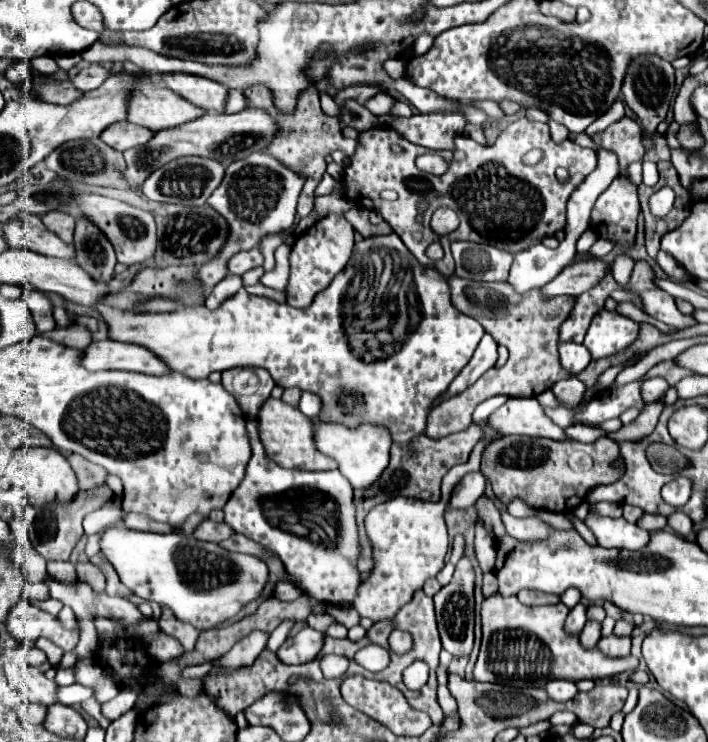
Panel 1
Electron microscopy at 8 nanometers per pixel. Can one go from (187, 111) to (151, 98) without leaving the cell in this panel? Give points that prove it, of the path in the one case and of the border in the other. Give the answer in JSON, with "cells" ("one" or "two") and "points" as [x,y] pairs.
{"cells":"one","points":[[167,110]]}

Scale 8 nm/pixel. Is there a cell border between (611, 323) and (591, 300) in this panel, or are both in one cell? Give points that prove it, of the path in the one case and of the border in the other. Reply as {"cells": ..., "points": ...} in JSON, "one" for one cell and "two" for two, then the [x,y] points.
{"cells":"two","points":[[583,343],[587,330],[591,325],[591,320],[601,310],[604,309]]}

